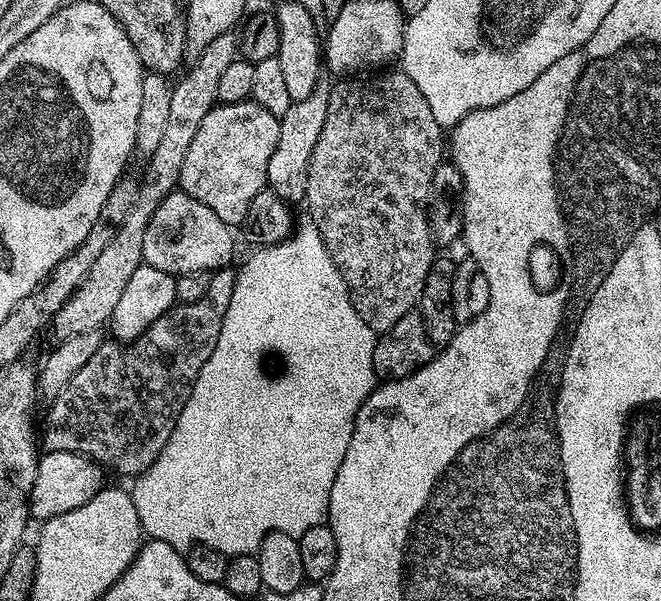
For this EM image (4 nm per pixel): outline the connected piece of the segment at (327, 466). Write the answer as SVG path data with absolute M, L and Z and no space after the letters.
M305 222L285 240L256 250L236 272L236 285L228 299L228 307L224 310L218 346L214 346L214 354L210 354L210 358L202 366L162 454L158 454L156 461L135 477L133 484L136 485L130 488L143 535L181 550L188 550L193 545L212 547L231 558L259 553L261 542L270 532L285 532L298 538L303 532L310 530L310 526L321 523L328 515L330 490L334 486L338 466L342 466L342 458L346 458L346 446L350 446L358 410L378 383L374 370L374 346L377 339L377 333L373 332L370 326L366 326L358 310L354 310L346 282L328 257L328 251L315 224Z

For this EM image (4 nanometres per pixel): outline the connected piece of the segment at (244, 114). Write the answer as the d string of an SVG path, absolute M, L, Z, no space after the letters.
M250 100L233 104L217 103L215 108L202 118L190 150L186 150L186 162L182 162L179 191L204 203L218 214L229 226L243 225L246 210L259 192L265 191L268 182L270 154L278 146L280 117L262 110Z

